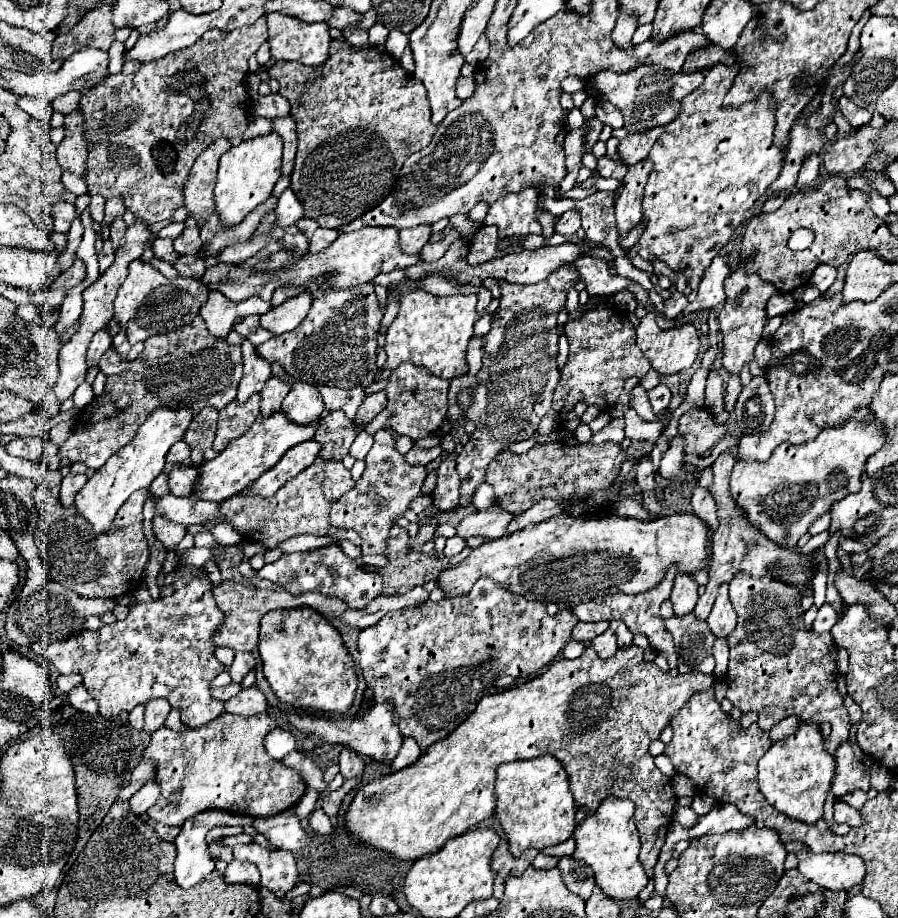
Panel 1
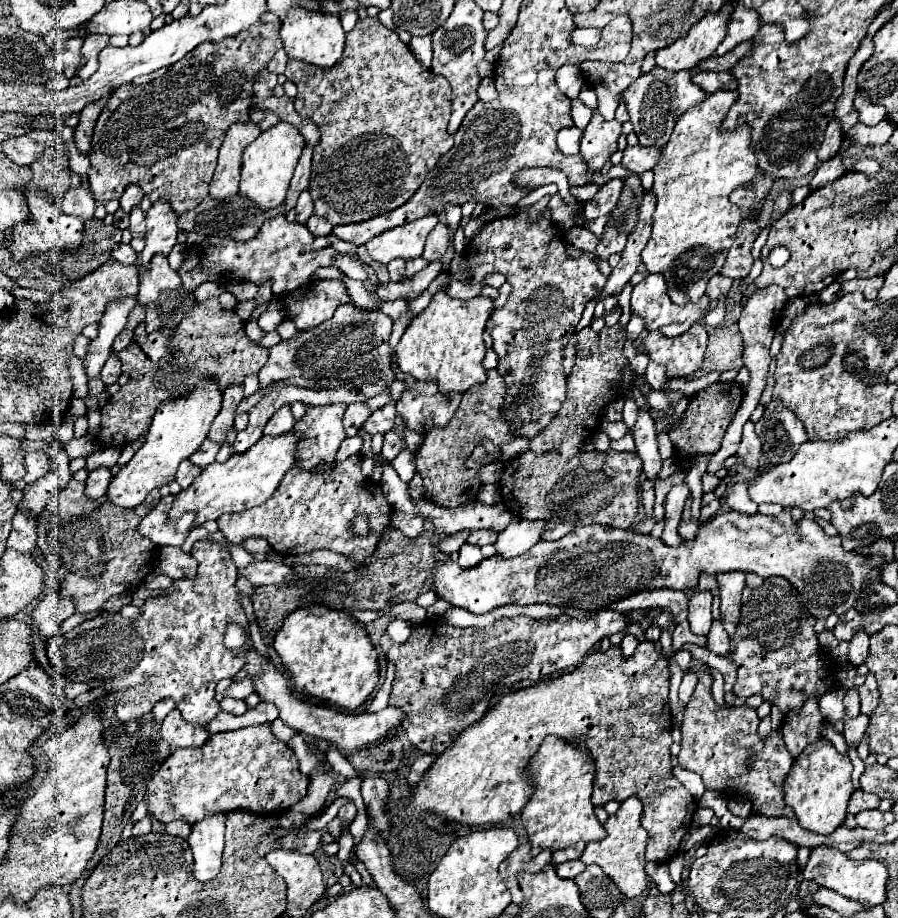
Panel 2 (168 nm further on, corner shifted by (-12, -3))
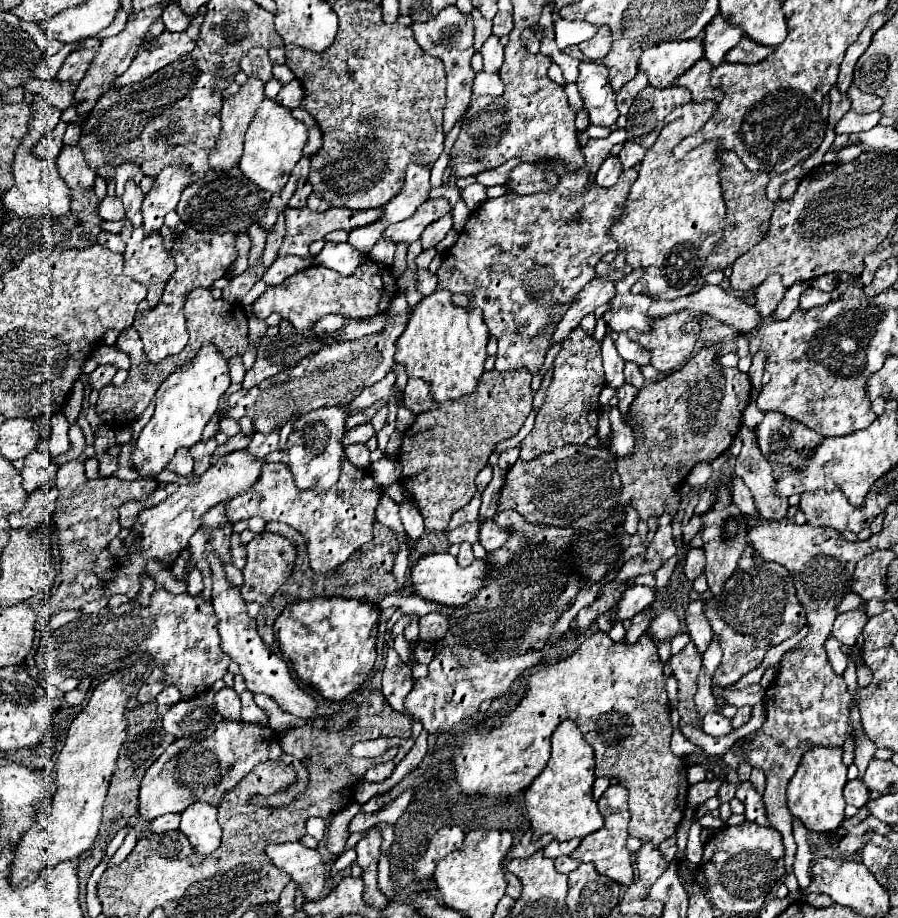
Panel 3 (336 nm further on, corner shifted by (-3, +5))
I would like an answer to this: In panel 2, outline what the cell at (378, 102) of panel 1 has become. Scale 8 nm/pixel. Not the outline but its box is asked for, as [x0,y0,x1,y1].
[284,18,454,226]

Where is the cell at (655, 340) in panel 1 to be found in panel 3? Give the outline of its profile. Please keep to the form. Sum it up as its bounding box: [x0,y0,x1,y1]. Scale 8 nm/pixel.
[627,310,699,372]

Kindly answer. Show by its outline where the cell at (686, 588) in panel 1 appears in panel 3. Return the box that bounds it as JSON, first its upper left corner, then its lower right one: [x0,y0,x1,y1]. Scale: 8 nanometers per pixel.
[685,600,713,652]

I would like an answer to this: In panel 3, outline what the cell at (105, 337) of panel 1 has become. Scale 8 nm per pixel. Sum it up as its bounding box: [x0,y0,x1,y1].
[89,364,117,390]

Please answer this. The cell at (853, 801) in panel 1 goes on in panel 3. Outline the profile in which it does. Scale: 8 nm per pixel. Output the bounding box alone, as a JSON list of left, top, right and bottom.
[843,780,869,808]

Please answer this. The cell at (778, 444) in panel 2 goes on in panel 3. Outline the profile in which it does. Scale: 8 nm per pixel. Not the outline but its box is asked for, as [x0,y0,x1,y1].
[755,412,821,466]

